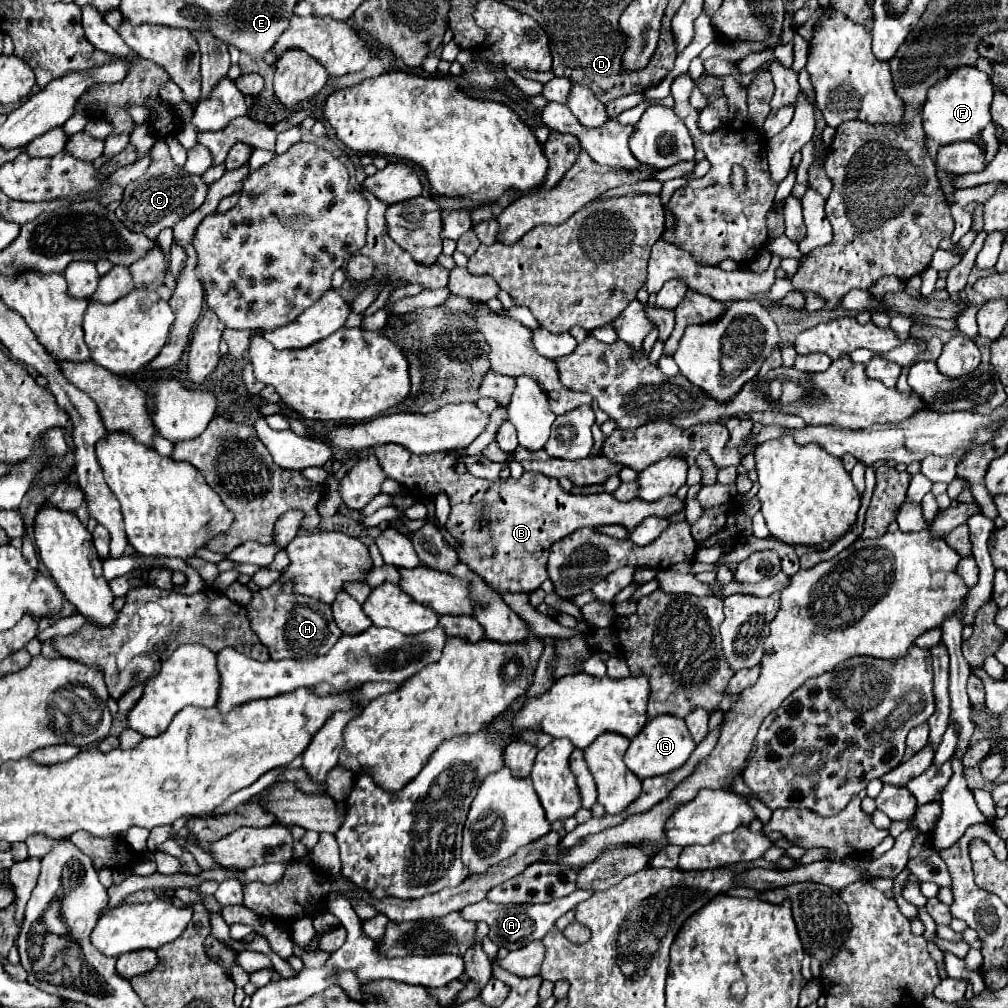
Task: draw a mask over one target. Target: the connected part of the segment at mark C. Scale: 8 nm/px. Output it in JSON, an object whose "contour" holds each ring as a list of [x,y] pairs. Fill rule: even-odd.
{"contour":[[[156,141],[152,147],[152,165],[148,167],[146,175],[132,181],[124,189],[124,199],[116,209],[116,217],[136,233],[144,233],[150,239],[156,239],[158,233],[166,227],[174,227],[182,217],[196,211],[206,199],[208,187],[202,183],[200,177],[186,173],[186,169],[176,167],[168,145],[164,141]]]}

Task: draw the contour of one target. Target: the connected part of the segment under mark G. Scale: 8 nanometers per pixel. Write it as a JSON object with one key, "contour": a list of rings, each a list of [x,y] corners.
{"contour":[[[658,715],[656,719],[648,721],[648,725],[640,731],[640,735],[636,735],[630,741],[630,747],[624,755],[624,763],[640,779],[666,775],[666,773],[682,767],[694,749],[696,749],[696,741],[688,733],[684,719],[674,717],[674,715]]]}

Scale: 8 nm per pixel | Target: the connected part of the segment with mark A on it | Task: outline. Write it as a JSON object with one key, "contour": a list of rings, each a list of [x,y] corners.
{"contour":[[[576,890],[568,897],[556,899],[552,903],[542,903],[542,905],[530,905],[530,903],[526,903],[526,905],[502,905],[502,903],[492,903],[492,901],[484,899],[480,903],[464,907],[462,917],[468,921],[484,921],[490,927],[490,933],[488,933],[490,939],[494,943],[498,943],[500,947],[506,947],[512,951],[512,949],[520,949],[532,941],[542,939],[552,929],[552,925],[556,923],[558,917],[562,917],[566,911],[576,907],[576,903],[590,899],[593,893],[592,890]]]}

